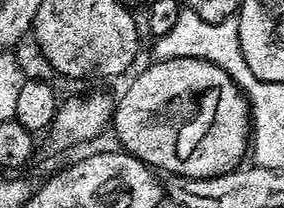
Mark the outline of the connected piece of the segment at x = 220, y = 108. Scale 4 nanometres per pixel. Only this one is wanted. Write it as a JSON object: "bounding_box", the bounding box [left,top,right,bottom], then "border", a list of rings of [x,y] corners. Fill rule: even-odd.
{"bounding_box":[112,58,252,178],"border":[[[184,58],[153,61],[128,86],[115,103],[112,130],[125,151],[167,175],[192,178],[215,177],[237,167],[250,146],[252,116],[249,101],[227,74],[204,59]]]}

